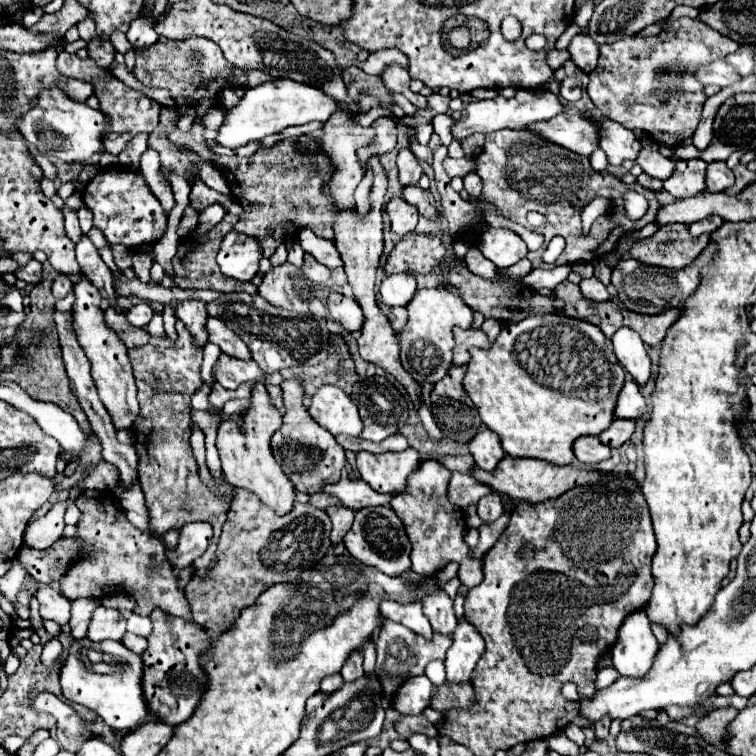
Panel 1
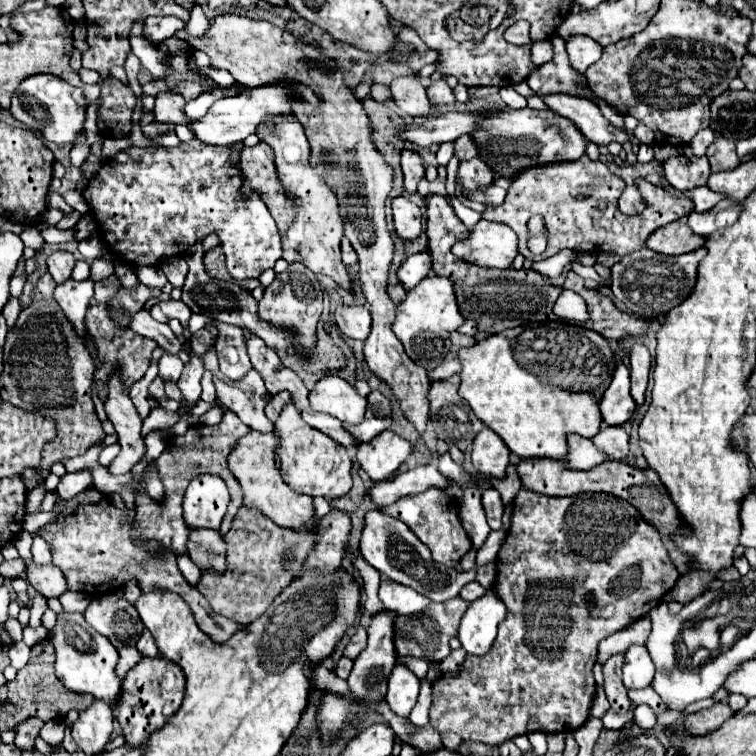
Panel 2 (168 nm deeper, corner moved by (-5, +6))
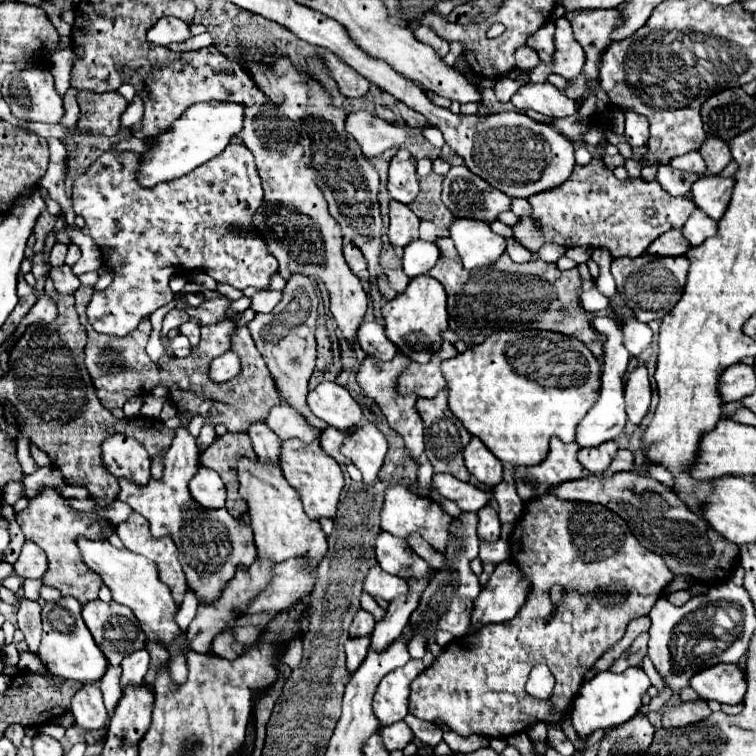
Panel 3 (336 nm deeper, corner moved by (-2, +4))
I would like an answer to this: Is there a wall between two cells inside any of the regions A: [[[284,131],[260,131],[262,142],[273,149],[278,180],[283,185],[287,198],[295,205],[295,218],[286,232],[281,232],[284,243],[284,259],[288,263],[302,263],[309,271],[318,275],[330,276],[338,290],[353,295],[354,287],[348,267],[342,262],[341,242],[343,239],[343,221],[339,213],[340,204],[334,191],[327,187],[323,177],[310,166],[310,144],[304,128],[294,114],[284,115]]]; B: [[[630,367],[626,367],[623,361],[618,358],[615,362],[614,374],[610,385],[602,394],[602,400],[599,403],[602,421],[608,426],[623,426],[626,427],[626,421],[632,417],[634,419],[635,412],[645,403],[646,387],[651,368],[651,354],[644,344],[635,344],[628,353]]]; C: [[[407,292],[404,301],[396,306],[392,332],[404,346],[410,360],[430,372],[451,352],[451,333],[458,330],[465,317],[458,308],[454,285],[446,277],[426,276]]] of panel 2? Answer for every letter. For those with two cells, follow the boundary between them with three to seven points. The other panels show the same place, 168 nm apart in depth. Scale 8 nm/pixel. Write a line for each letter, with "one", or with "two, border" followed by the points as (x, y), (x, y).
A: one
B: two, border (629, 368), (629, 393), (638, 408)
C: one

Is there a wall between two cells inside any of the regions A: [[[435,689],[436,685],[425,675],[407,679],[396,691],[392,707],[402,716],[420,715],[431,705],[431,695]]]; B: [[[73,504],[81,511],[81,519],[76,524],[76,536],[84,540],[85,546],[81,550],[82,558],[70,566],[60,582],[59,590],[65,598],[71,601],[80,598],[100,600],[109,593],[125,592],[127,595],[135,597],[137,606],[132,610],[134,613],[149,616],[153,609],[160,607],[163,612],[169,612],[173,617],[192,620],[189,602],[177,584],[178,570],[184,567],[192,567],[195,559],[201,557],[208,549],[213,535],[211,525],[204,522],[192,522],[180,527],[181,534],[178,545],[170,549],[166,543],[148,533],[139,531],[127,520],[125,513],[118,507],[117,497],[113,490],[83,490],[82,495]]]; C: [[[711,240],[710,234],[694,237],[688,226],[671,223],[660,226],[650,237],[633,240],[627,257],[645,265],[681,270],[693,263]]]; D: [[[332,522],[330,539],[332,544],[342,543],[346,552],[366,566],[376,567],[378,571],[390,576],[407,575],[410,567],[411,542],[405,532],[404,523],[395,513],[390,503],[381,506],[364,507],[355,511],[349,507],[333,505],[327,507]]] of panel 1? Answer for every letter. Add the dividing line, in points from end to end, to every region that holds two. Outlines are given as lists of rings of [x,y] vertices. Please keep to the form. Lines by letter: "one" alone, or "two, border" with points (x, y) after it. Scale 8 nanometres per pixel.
A: one
B: two, border (164, 543), (165, 558), (177, 570)
C: one
D: two, border (356, 511), (350, 526), (342, 541)

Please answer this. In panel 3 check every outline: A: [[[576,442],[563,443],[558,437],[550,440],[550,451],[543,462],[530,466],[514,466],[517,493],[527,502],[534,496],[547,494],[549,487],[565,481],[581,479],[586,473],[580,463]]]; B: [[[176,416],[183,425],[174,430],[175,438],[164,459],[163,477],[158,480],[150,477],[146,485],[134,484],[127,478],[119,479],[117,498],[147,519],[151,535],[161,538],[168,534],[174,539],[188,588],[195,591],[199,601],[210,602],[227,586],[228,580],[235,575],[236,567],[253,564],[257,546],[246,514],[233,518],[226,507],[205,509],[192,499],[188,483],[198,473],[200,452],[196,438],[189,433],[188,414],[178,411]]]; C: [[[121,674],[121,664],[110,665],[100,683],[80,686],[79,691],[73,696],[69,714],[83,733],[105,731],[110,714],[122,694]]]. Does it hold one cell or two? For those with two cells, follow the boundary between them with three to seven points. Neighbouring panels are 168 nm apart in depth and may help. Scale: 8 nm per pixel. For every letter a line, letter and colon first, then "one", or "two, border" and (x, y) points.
A: one
B: one
C: two, border (98, 683), (103, 704), (110, 713)

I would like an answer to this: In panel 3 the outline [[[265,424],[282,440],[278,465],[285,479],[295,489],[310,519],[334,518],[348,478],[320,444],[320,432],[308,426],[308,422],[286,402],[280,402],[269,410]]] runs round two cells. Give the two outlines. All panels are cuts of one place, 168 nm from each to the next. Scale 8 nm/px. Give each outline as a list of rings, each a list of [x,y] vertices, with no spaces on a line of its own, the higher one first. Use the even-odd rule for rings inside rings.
[[[280,402],[269,410],[265,424],[275,432],[281,440],[300,439],[303,442],[311,442],[320,438],[320,432],[308,426],[308,422],[286,402]]]
[[[296,438],[282,440],[278,465],[285,479],[299,495],[300,502],[310,519],[335,517],[348,478],[341,471],[339,463],[325,453],[321,447],[320,438],[311,442],[303,442]]]

